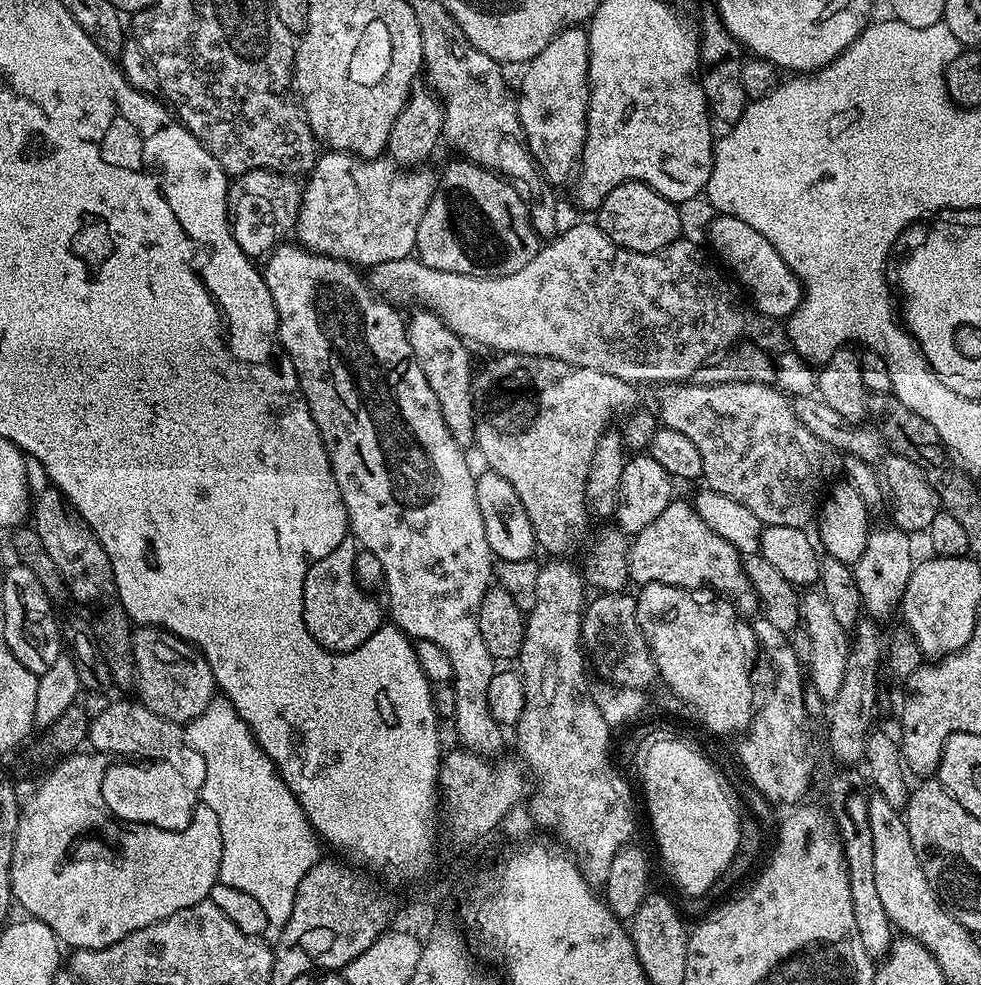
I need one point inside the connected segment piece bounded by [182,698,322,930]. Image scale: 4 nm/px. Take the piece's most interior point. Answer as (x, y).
(269, 843)

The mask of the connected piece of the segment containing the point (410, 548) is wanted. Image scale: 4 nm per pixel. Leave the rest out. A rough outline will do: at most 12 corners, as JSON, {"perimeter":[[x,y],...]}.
{"perimeter":[[357,269],[262,275],[391,623],[452,663],[492,758],[476,476]]}

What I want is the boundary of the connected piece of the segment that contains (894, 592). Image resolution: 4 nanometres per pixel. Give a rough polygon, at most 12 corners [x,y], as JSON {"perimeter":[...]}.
{"perimeter":[[869,531],[854,564],[872,616],[901,607],[914,567],[913,537]]}

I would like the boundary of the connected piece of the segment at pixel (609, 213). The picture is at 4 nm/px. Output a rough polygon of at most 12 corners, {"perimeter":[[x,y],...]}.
{"perimeter":[[641,180],[614,186],[595,223],[620,248],[681,239],[681,209]]}

